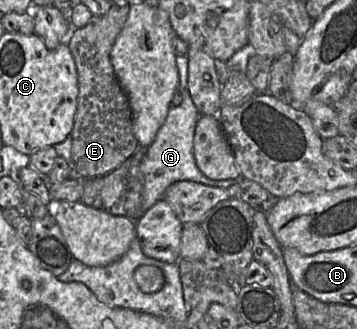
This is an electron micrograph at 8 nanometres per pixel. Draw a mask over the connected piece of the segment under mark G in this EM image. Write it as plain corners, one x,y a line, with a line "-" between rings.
182,91
183,101
179,106
170,106
166,120
159,129
154,142
146,148
140,170
144,177
141,216
158,201
163,200
166,189
178,181
193,181
208,186
227,189
238,179
213,180
206,177
197,167
193,155
193,141
197,120
201,115
195,107
189,91

